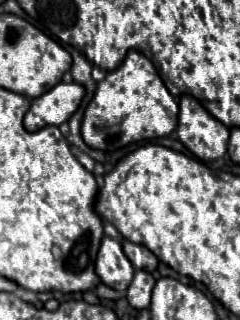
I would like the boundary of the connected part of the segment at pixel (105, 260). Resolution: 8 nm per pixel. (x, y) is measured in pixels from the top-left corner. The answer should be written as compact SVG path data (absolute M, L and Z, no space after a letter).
M112 238L102 240L102 246L100 246L98 258L96 258L96 274L102 280L102 284L110 286L120 296L126 294L126 288L134 276L134 266L124 256L120 242L116 242Z

